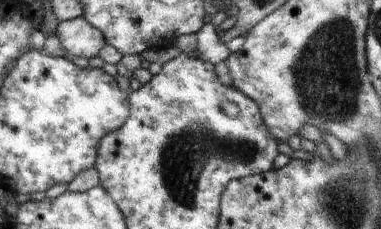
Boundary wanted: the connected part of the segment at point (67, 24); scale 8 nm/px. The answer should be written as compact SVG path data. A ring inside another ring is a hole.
M83 17L59 21L56 36L69 58L76 56L91 59L107 45L101 30L93 28Z

